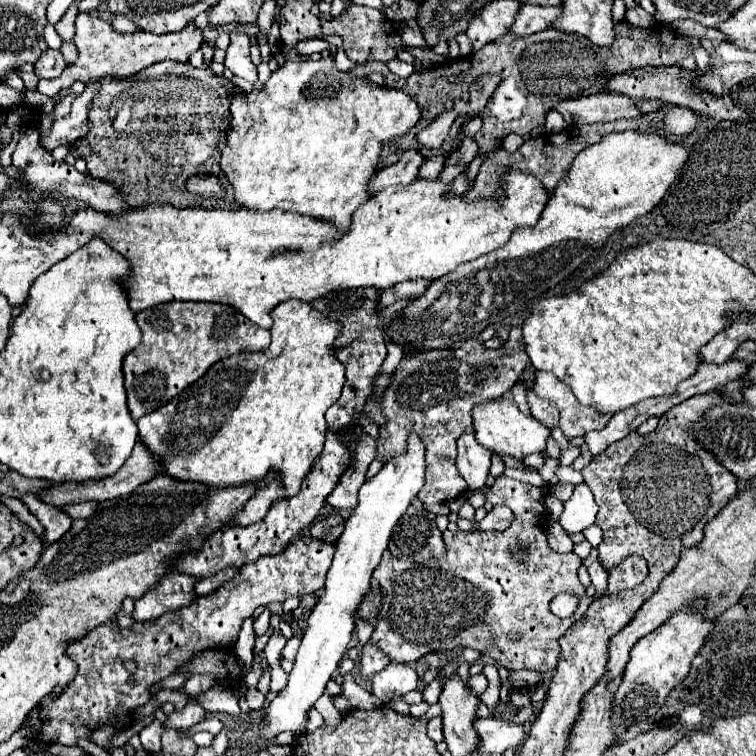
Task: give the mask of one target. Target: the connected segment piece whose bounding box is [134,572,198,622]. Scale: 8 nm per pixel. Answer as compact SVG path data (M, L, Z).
M166 574L160 582L160 586L146 592L140 600L136 600L134 620L154 620L166 612L180 610L194 602L196 592L194 584L198 578L192 578L188 574Z

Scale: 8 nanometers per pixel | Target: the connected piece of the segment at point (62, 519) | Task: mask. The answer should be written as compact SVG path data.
M22 496L20 500L28 506L28 510L44 526L44 538L42 538L44 546L50 546L52 542L56 542L70 528L72 518L68 518L60 508L54 508L52 504L44 504L36 496Z

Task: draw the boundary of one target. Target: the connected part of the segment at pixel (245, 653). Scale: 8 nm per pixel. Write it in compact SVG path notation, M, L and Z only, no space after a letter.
M250 616L244 620L241 625L237 641L234 645L234 653L238 656L238 662L246 675L251 670L253 660L253 649L256 640L256 634L253 628L254 618Z

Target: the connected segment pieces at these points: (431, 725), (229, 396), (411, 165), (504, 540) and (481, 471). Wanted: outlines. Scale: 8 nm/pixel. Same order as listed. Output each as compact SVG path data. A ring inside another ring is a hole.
M436 716L428 722L428 736L434 742L442 742L442 716Z
M288 300L274 308L272 344L264 352L244 352L228 356L216 362L196 384L188 386L180 396L170 400L168 406L138 420L140 440L148 442L148 448L164 462L166 474L178 480L204 482L212 486L232 486L262 480L270 468L278 468L282 474L282 486L278 482L268 484L264 490L242 508L236 526L246 526L266 516L268 508L278 498L290 498L300 492L302 480L312 470L314 460L324 448L326 434L326 410L340 398L344 386L344 364L332 350L334 340L342 332L342 324L322 316L312 304L302 300Z
M416 148L406 150L396 164L382 168L376 174L376 178L372 180L372 194L380 192L392 184L412 184L414 180L418 180L418 172L420 172L420 166L424 164L424 160L426 158Z
M500 476L494 486L486 492L486 500L490 504L502 504L502 506L508 506L514 514L516 514L516 520L512 522L512 526L504 532L450 532L450 530L444 530L444 542L448 544L448 554L444 560L428 560L428 562L422 562L422 564L410 564L408 568L408 562L404 560L398 560L396 556L392 556L392 552L384 552L382 556L382 562L378 564L378 568L374 570L374 580L378 580L378 584L382 586L382 592L384 592L384 604L382 604L382 610L380 610L380 616L378 616L378 622L376 622L376 630L370 638L370 644L376 646L378 650L382 650L390 662L396 662L396 664L408 664L408 662L416 662L420 660L424 654L428 652L440 652L440 650L454 650L454 648L474 648L478 652L486 652L488 650L488 656L492 660L496 660L498 664L502 664L506 670L520 670L520 668L526 668L526 670L540 670L540 672L548 672L548 670L554 670L558 666L558 660L560 660L560 644L558 644L558 638L564 636L564 632L576 622L580 620L580 616L586 612L586 608L590 606L592 598L586 596L584 592L584 586L580 584L578 578L578 570L582 564L582 560L576 556L576 554L558 554L554 552L548 542L546 542L546 534L544 534L544 490L536 488L536 486L530 486L530 484L524 484L524 482L518 482L518 480L512 480L512 478L506 478L506 476ZM526 548L526 558L518 560L514 554L518 550ZM560 592L568 592L568 594L574 594L574 596L582 596L576 612L570 616L570 618L558 618L550 612L550 602L554 596L558 596ZM490 638L496 638L496 646L488 646L488 640Z
M474 434L460 436L456 466L470 490L476 490L486 484L488 470L490 470L490 458L492 454L476 442Z

